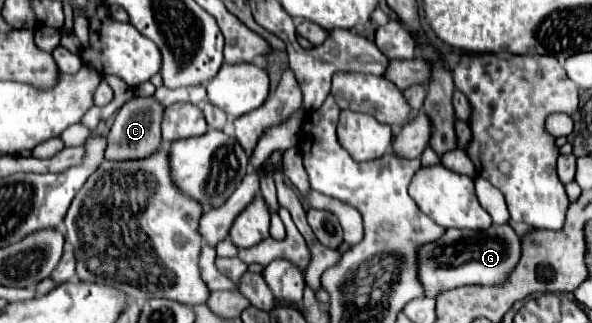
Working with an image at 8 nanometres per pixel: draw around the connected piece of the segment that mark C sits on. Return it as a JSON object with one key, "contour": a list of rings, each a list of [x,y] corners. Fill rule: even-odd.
{"contour":[[[133,98],[129,100],[115,116],[111,132],[107,136],[105,160],[125,162],[125,160],[143,160],[155,154],[161,148],[161,114],[163,106],[157,106],[153,98]]]}

